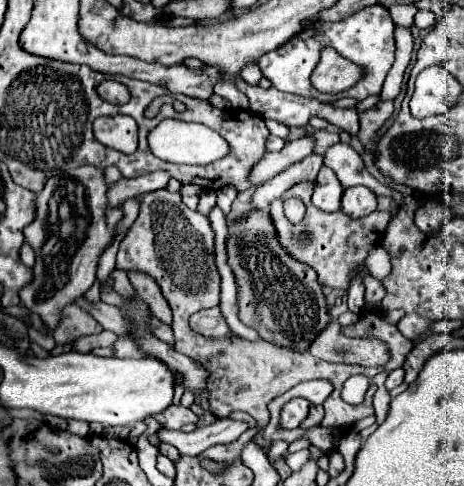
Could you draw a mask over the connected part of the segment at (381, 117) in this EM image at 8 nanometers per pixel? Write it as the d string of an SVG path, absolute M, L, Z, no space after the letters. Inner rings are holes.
M381 101L373 109L367 109L367 111L359 113L361 127L359 127L357 137L371 153L373 153L373 143L375 143L371 139L375 137L377 129L387 121L387 117L391 117L391 113L393 113L393 101Z

